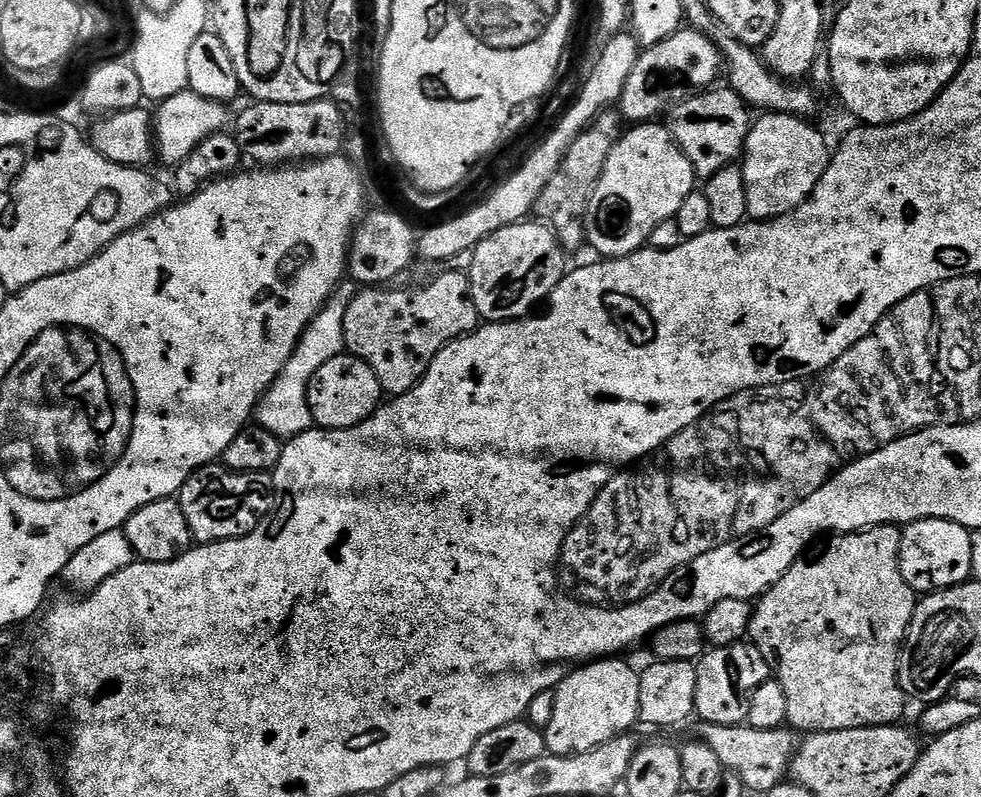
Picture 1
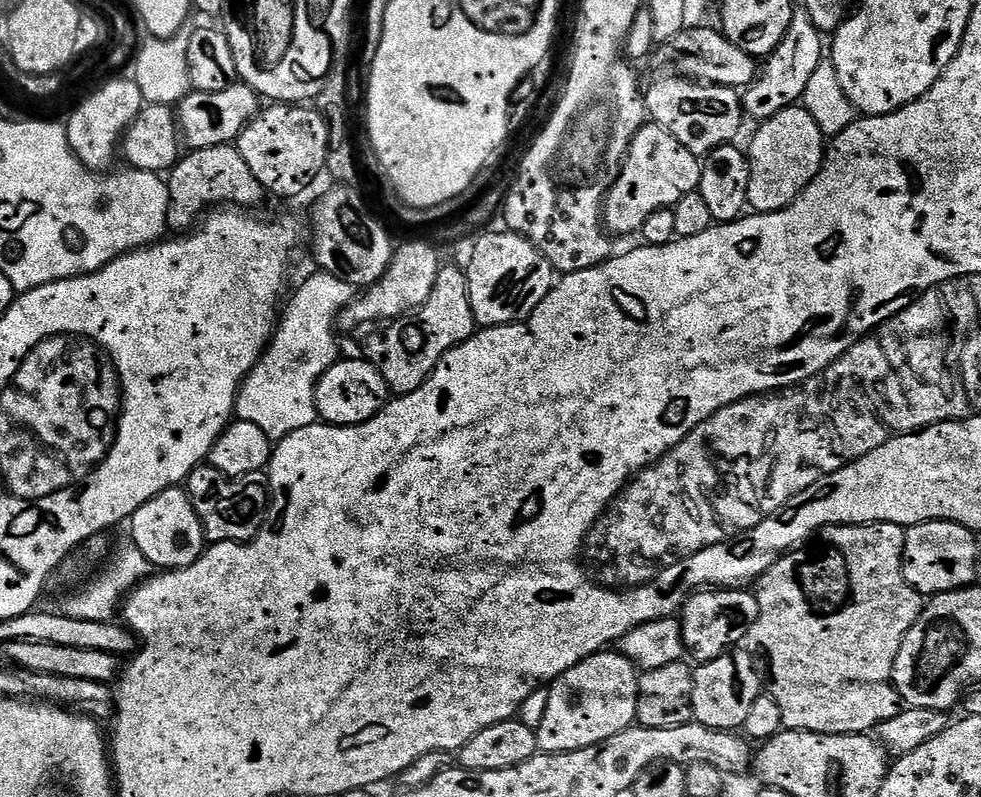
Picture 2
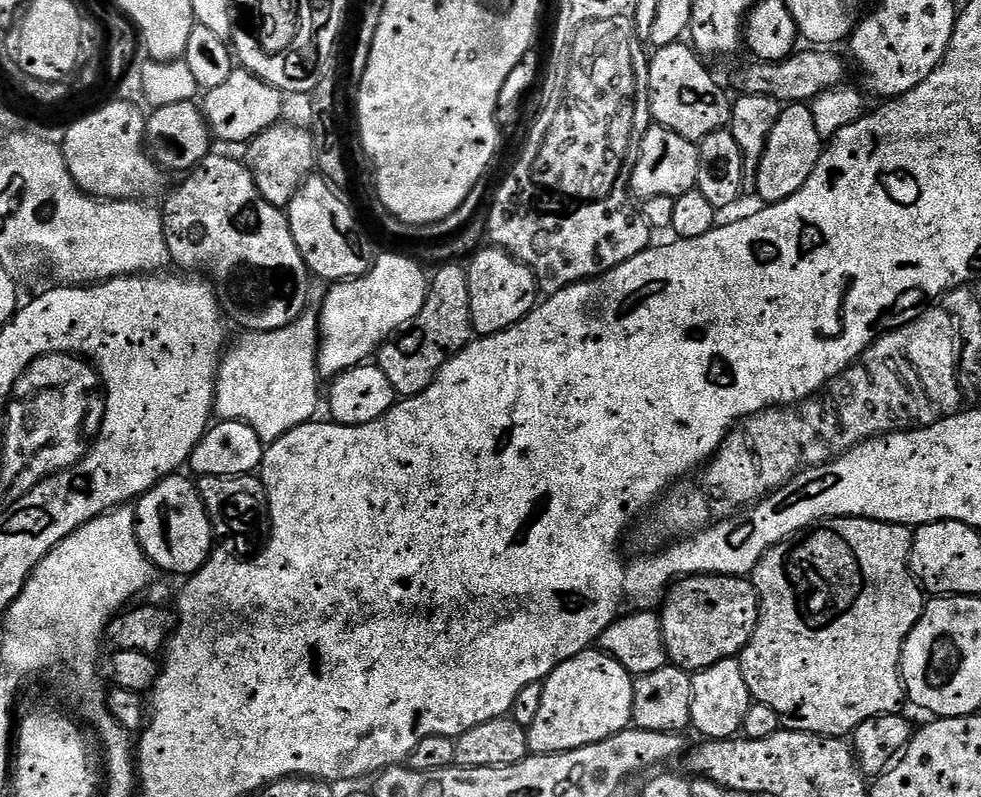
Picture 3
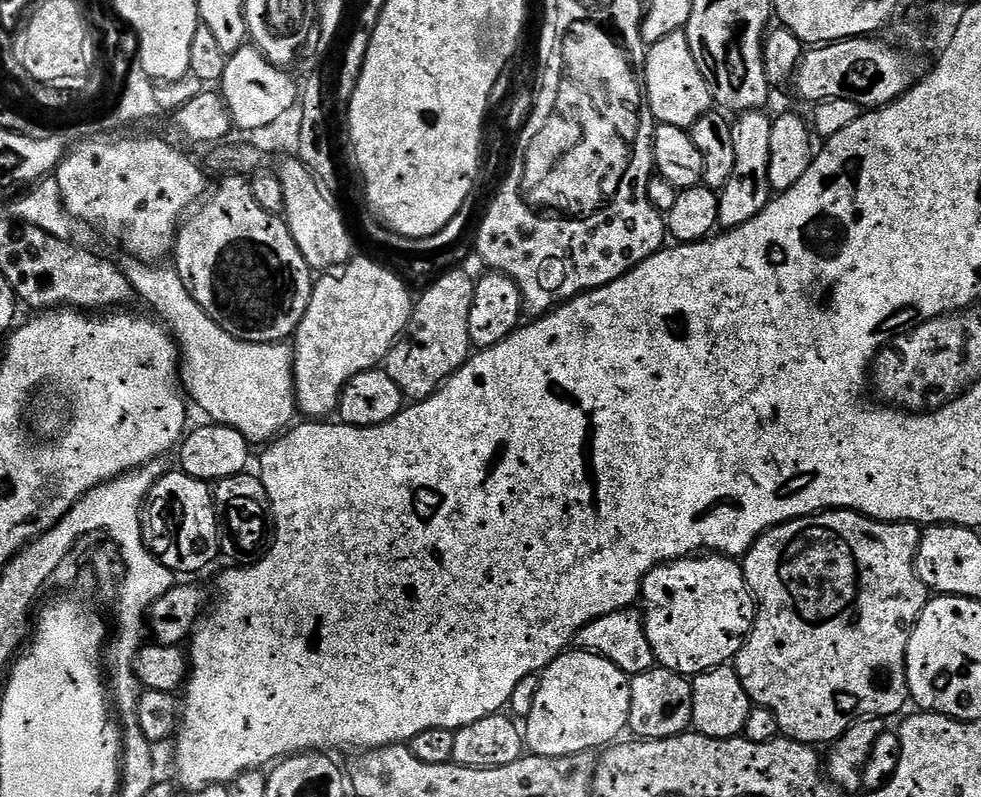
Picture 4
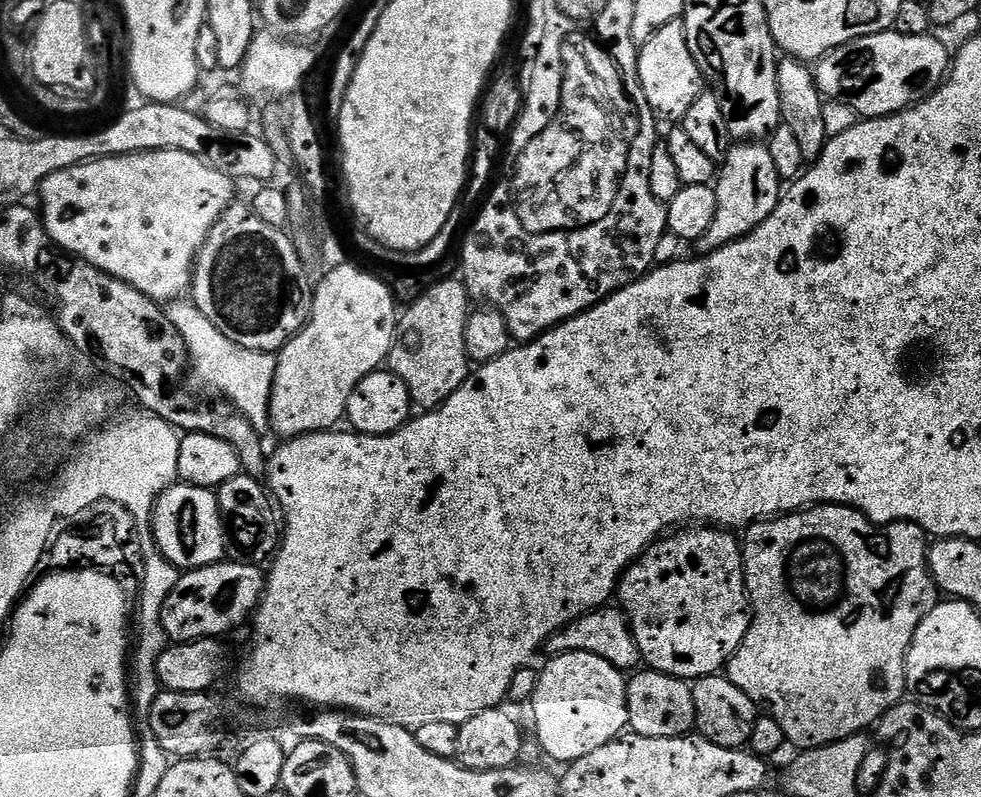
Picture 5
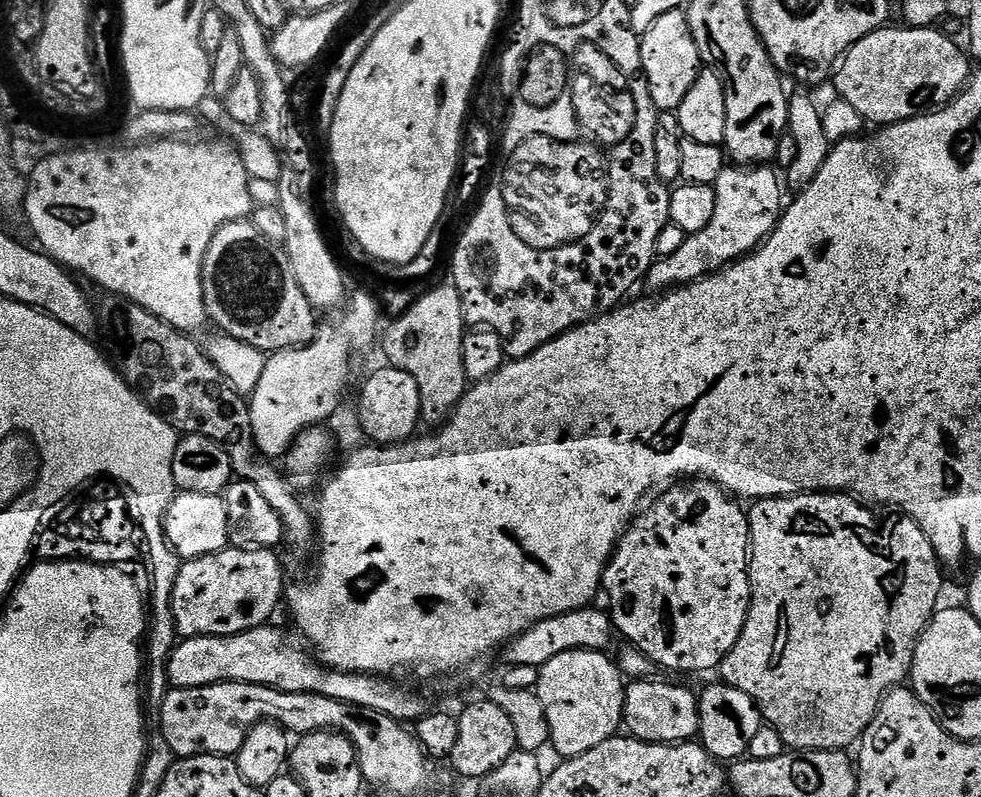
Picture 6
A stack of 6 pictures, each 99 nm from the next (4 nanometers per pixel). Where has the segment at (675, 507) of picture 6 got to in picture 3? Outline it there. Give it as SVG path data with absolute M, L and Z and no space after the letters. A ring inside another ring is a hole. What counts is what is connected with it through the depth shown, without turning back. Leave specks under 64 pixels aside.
M686 576L677 579L676 583L668 589L662 601L662 607L659 609L658 615L660 618L660 625L664 631L664 645L668 651L669 661L671 661L675 667L683 668L685 672L695 674L701 672L704 668L714 666L723 660L730 660L739 657L745 646L750 642L750 638L754 634L754 630L760 621L760 595L756 593L756 588L752 585L751 579L743 576Z

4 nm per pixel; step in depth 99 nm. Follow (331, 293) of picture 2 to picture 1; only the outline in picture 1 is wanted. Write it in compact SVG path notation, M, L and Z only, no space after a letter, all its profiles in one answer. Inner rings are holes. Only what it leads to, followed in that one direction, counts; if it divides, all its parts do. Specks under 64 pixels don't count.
M348 282L341 283L340 287L333 292L324 309L308 323L308 328L302 334L294 354L290 354L286 366L280 371L279 378L264 391L263 398L256 405L255 423L261 428L270 430L270 434L280 437L281 441L287 442L293 436L302 434L313 427L308 405L310 378L314 378L314 374L318 374L319 368L326 366L330 358L345 355L344 319L346 318L346 306L352 300L353 295L353 285Z

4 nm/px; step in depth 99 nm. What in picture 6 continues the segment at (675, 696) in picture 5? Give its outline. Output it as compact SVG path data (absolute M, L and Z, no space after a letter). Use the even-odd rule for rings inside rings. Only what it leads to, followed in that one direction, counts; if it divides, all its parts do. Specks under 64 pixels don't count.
M636 680L624 690L623 727L627 735L651 744L683 744L700 734L700 706L697 693L680 684L663 684L660 680Z

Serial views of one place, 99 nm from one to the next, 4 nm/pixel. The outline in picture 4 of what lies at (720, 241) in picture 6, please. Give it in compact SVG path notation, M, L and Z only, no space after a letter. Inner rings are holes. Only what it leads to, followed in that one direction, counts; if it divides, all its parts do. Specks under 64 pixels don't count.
M764 110L742 112L732 120L734 174L728 185L719 193L718 214L721 229L737 228L750 222L750 218L762 214L768 201L773 199L774 193L770 186L770 130L773 117L767 116L766 113Z

